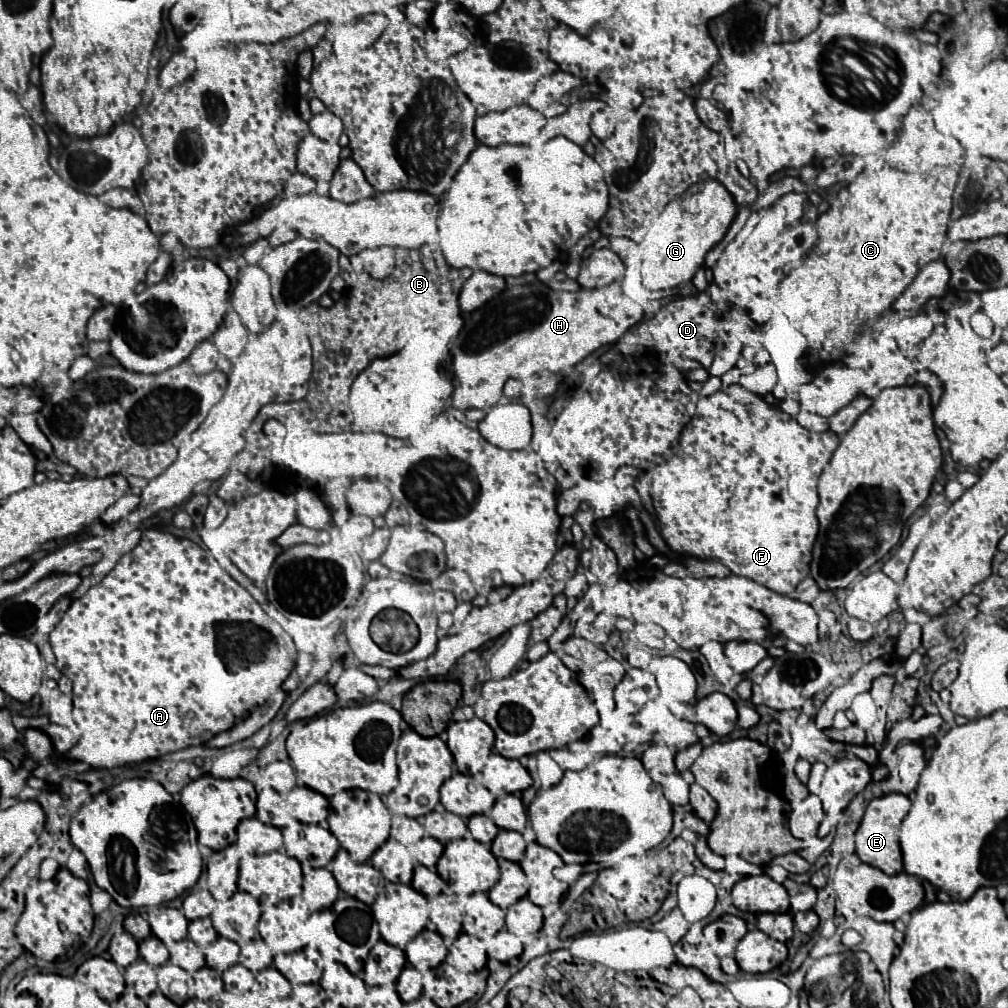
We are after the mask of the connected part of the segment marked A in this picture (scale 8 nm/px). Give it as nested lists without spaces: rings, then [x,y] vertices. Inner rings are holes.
[[[144,530],[140,544],[134,550],[130,550],[128,554],[124,554],[118,560],[118,564],[102,578],[100,584],[92,586],[82,598],[74,600],[70,604],[70,608],[64,612],[58,626],[50,632],[50,646],[56,654],[56,668],[62,674],[66,674],[74,684],[72,716],[74,716],[74,722],[78,724],[78,728],[82,730],[78,744],[66,756],[70,760],[86,762],[92,768],[114,768],[114,766],[124,766],[124,764],[156,758],[160,754],[176,752],[176,750],[182,750],[188,746],[200,746],[200,744],[208,742],[212,736],[216,736],[218,732],[232,728],[238,720],[242,720],[246,716],[246,712],[250,712],[254,706],[268,700],[268,696],[280,688],[280,684],[288,678],[288,674],[294,668],[294,652],[276,650],[278,634],[276,632],[270,634],[270,628],[278,628],[278,626],[274,626],[270,622],[274,622],[274,620],[268,618],[268,614],[252,598],[252,594],[246,588],[242,588],[224,568],[220,568],[220,564],[208,550],[200,548],[192,540],[178,538],[170,532]]]

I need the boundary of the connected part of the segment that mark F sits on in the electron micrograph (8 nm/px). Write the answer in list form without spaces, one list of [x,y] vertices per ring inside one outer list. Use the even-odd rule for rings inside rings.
[[[730,386],[730,388],[722,388],[718,392],[714,392],[712,396],[700,398],[698,400],[698,412],[696,416],[688,422],[688,426],[684,428],[672,456],[660,464],[656,468],[656,476],[652,482],[652,498],[654,498],[654,508],[662,526],[662,536],[666,540],[666,544],[680,556],[694,556],[694,558],[714,558],[720,560],[730,572],[750,578],[778,594],[792,594],[796,584],[800,580],[804,580],[810,574],[810,560],[812,560],[812,544],[816,540],[818,534],[818,518],[816,518],[816,500],[818,500],[818,492],[816,492],[816,482],[818,476],[822,472],[822,468],[828,464],[832,452],[836,450],[840,438],[834,432],[810,432],[806,428],[802,428],[794,416],[782,412],[780,408],[772,408],[768,406],[760,396],[748,392],[742,386]]]

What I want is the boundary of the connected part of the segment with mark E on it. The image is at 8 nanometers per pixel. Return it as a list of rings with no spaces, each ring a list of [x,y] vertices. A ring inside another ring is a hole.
[[[886,794],[882,798],[874,798],[866,806],[866,814],[856,830],[856,854],[862,862],[880,868],[886,874],[900,874],[902,872],[902,854],[898,842],[898,828],[908,814],[912,802],[904,794]]]

